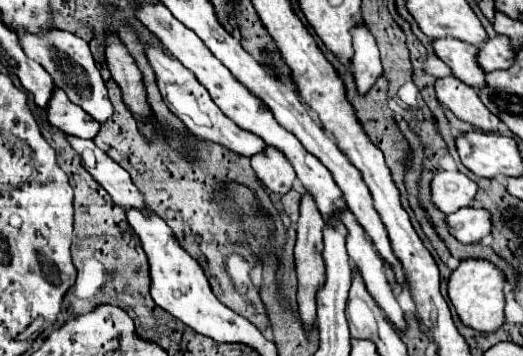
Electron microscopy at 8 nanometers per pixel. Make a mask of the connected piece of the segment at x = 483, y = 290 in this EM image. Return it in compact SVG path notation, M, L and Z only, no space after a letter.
M462 260L448 280L448 298L460 322L478 332L494 332L504 324L504 276L488 260Z

